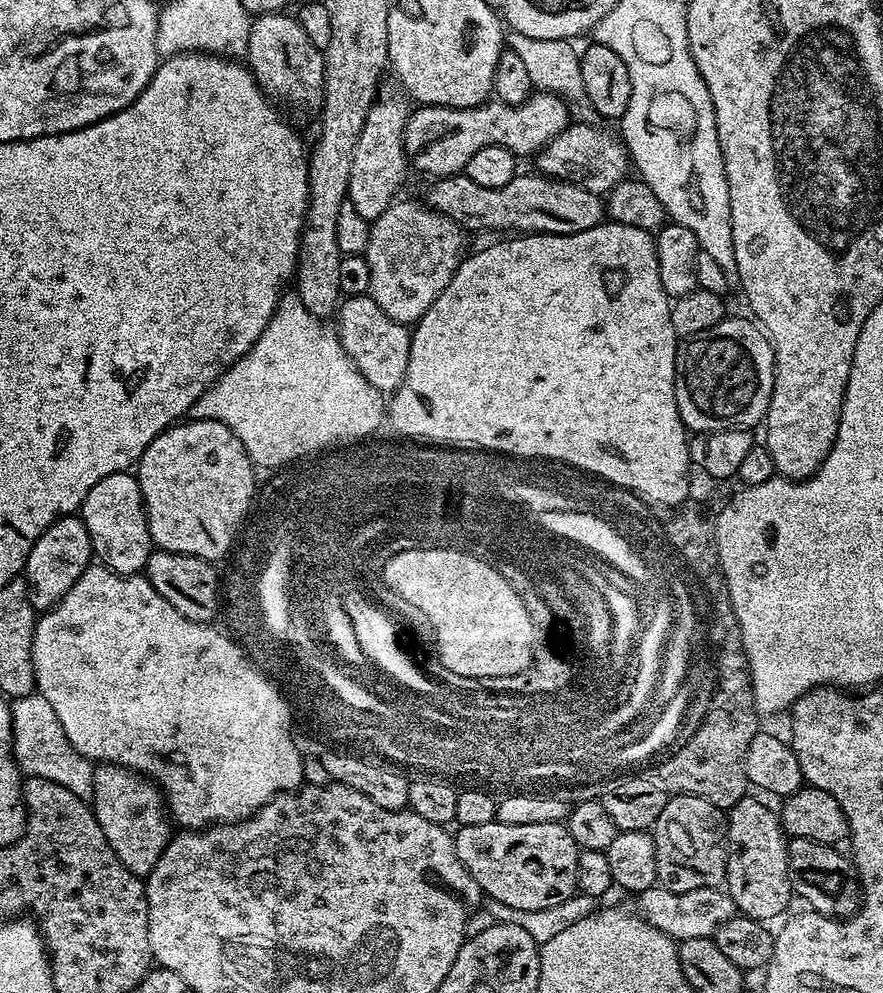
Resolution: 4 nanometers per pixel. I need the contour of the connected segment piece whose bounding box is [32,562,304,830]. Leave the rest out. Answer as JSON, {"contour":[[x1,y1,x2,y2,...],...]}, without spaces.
{"contour":[[96,562,89,566,70,586,70,590,54,608,49,608,37,619,32,643,32,661,34,662,34,678,36,692,50,702,54,714,58,714,58,722,62,722,62,730,66,730,66,738,70,738,70,746,78,750,93,762,101,764,120,764,131,772,138,772,155,780,164,794,164,802,171,819,180,823,184,830,199,830,214,824,232,824,236,820,245,820,253,812,258,811,266,801,282,792,295,792,304,784,304,756,301,749,288,744,288,728,280,724,280,712,272,708,272,696,264,692,264,683,258,682,254,674,250,674,246,662,248,658,231,635,223,631,213,632,211,623,200,624,197,620,186,618,154,590,147,576,119,576,103,563]]}

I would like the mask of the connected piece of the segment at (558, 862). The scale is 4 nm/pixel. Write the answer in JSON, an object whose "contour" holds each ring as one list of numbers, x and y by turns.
{"contour":[[493,822,482,826,463,826,455,833,456,853,466,870,478,882,485,897,498,899,516,910,543,910,565,902,577,894,576,875,581,849,570,838,567,827,558,824,501,824]]}

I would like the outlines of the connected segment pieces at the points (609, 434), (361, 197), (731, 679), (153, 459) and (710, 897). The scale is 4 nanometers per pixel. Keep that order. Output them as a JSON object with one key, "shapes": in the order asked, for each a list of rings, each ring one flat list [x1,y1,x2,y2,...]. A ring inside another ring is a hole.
{"shapes":[[[601,222,599,226,590,232,579,232,578,234,566,234,562,238,553,238,547,234,516,234,511,238,500,238,497,244,492,244,489,248,484,248,481,252,465,255,461,260,458,270,450,278,446,290,438,294,438,298,422,314,422,318,417,320,411,329,412,345,410,346,410,362,406,366,406,378,399,388,390,396,390,420,392,424,401,432,401,437,414,436,440,436,442,444,457,442,460,444,492,444,493,446,506,446,510,454,515,452,548,452,553,458,563,460,576,460,583,468,596,468,603,476,612,476,619,484,632,484,634,490,648,492,649,498,666,502,673,505,681,497,688,497,690,493,682,487,682,482,690,476,684,470,686,465,686,429,682,418,678,414,678,402,676,401,676,354,678,351,678,337,674,334,674,322,670,322,670,310,672,309,670,297,666,290,660,288,658,278,658,254,656,253,656,237,650,232,638,232,634,226,622,226,611,222]],[[381,91,366,114,362,134,358,134,358,146,354,146,354,163,350,166,350,186,347,203,362,214,362,218,374,221,401,195,404,175,410,172,410,161,404,152,404,131,410,115,407,108,392,92]],[[722,650,720,663,720,692,716,701,710,702,710,715,706,721,695,725,696,733,673,754,656,768,654,779,665,787,672,796,697,796,706,798,716,808,730,810,738,801,749,795,750,785,746,778,744,759,750,746,750,738,761,731,761,713,756,710,752,693,752,675,748,668,742,668,742,660,734,660,738,664,730,664,730,654,734,650]],[[188,420,161,432,140,455,134,475,144,495,153,545,213,562,233,551,232,539,258,492,258,472,242,442,231,428,213,420]],[[653,886,639,893,635,900,634,908,639,916,677,942,690,938,715,937,718,926,722,926,722,922,730,922,732,916,737,915,730,894,723,887,675,892]]]}

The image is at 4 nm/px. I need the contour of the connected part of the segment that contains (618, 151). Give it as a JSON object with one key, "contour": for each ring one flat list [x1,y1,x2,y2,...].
{"contour":[[569,123,545,148,540,149,534,157,535,171,542,176,555,180,569,180,582,190,590,190,600,197,607,197,618,182,626,179,630,172,628,150,619,135,607,132,604,128,595,128,592,124]]}

